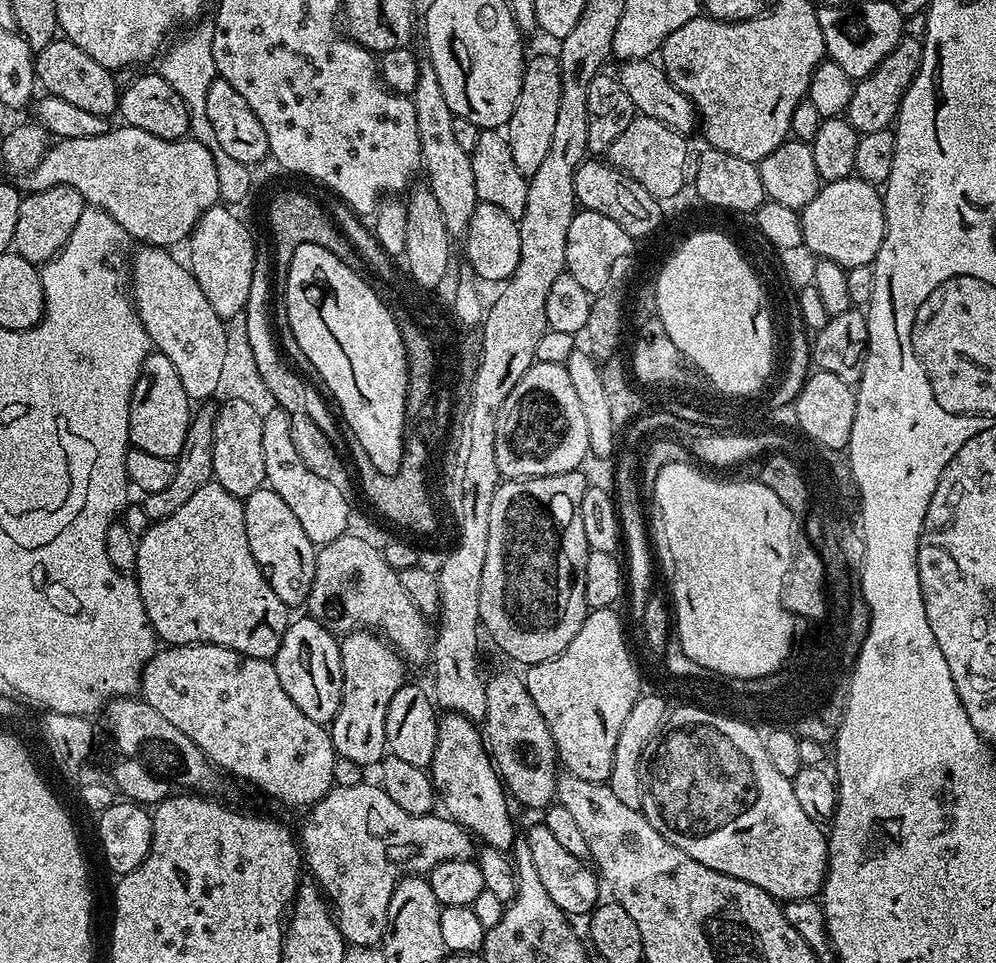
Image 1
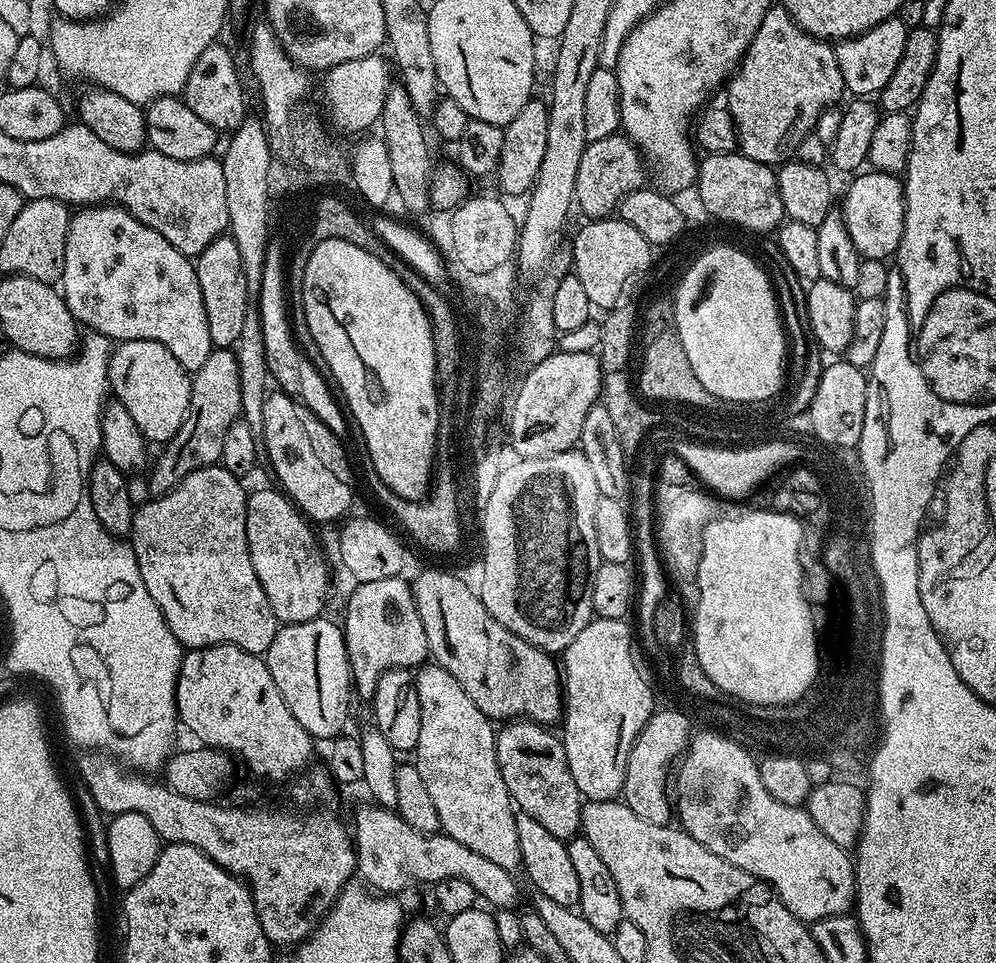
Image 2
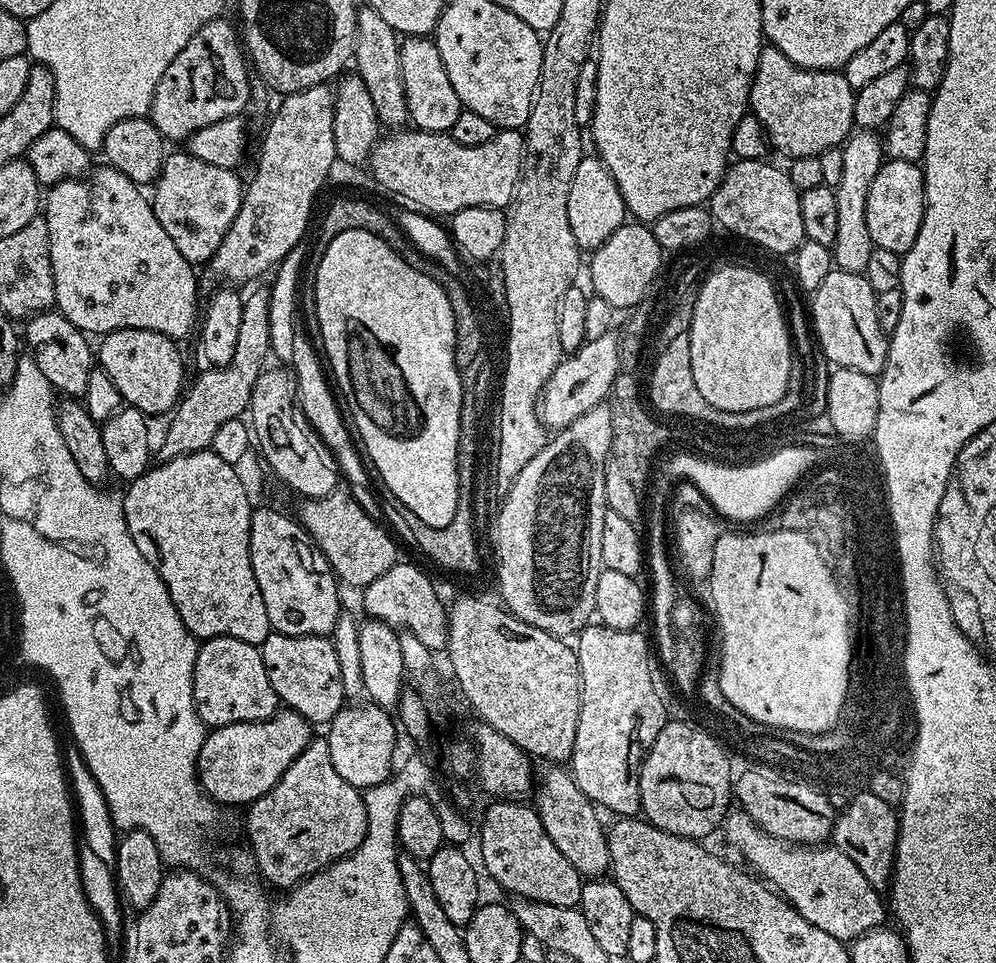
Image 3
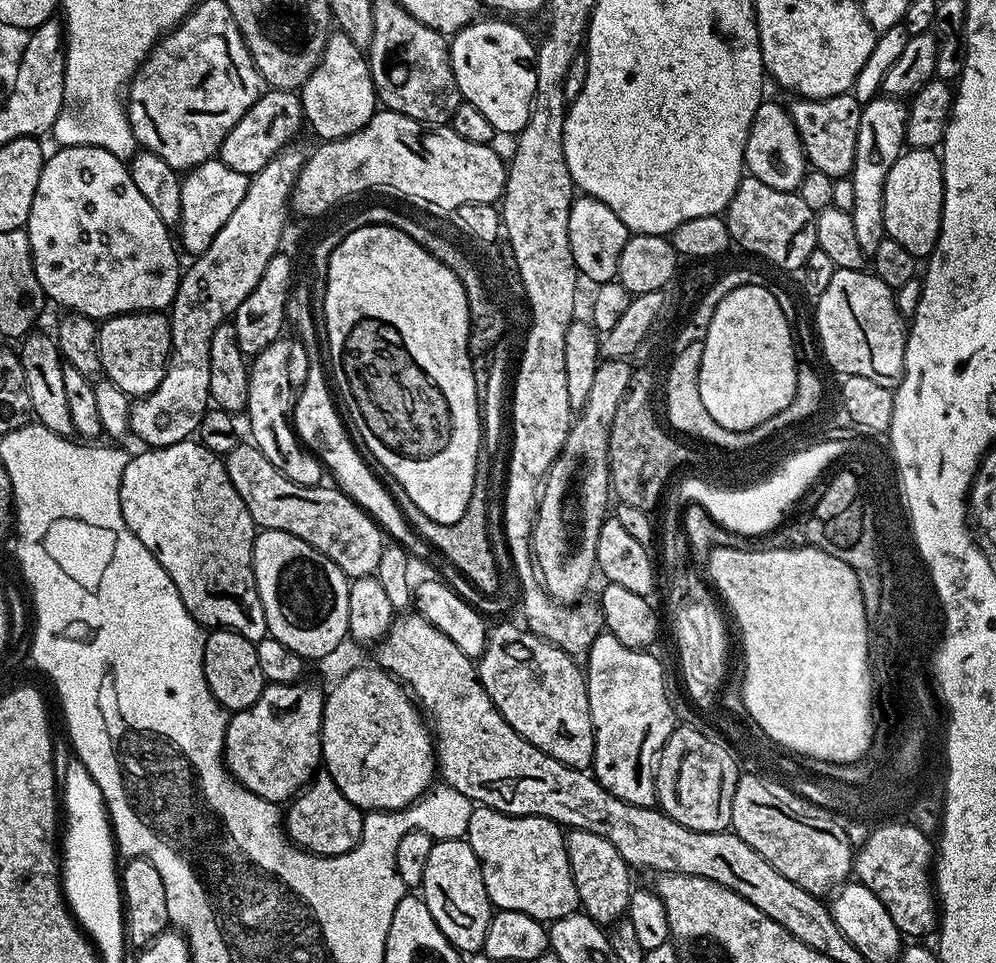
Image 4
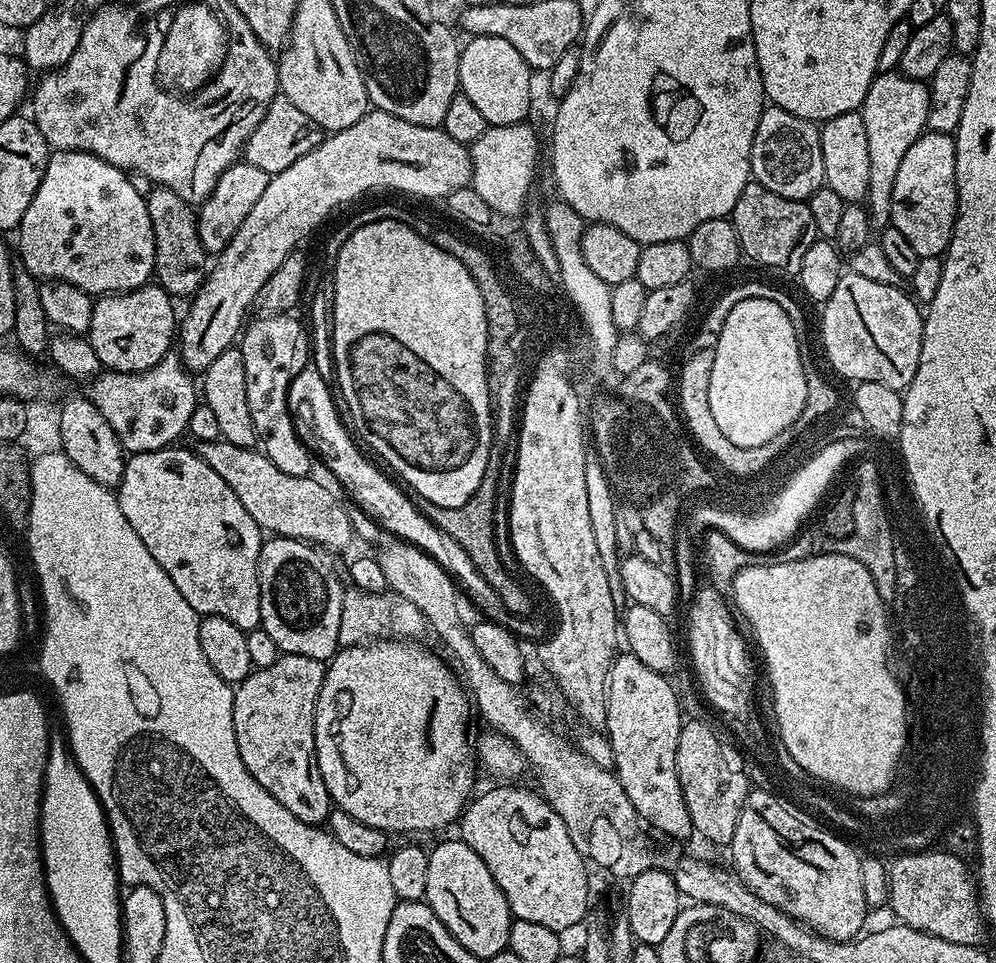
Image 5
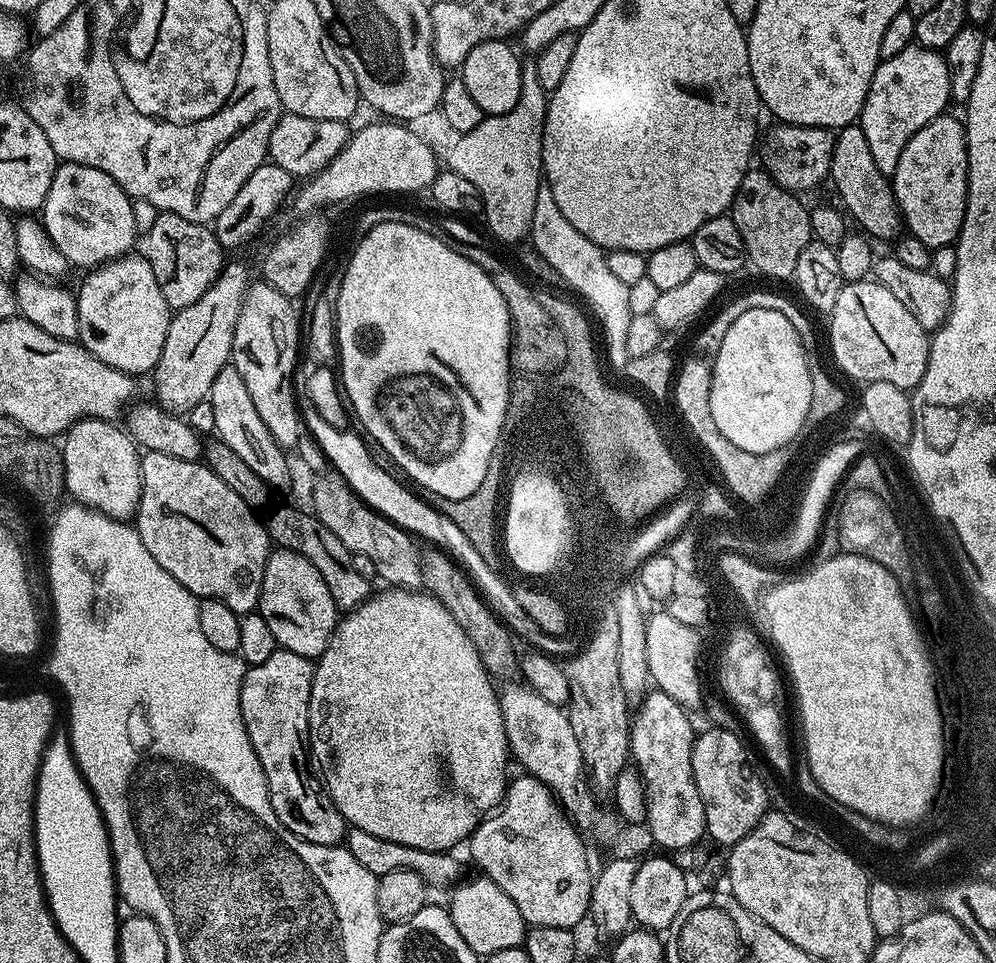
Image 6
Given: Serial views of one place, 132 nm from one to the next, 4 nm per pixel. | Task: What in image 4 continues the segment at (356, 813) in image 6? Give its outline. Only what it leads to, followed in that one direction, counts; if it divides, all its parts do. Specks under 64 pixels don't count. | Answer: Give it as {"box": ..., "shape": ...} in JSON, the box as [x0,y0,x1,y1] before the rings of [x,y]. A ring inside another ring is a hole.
{"box":[320,666,437,812],"shape":[[[379,666],[356,668],[348,672],[327,693],[320,731],[320,754],[329,778],[354,806],[370,812],[399,812],[408,808],[433,787],[437,775],[436,750],[430,725],[422,715],[409,689],[391,672]]]}

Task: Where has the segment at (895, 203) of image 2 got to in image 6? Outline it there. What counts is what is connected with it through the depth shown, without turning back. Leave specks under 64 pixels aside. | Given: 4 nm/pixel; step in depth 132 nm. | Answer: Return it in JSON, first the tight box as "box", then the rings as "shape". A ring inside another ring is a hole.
{"box":[890,115,968,249],"shape":[[[948,115],[926,122],[906,142],[898,170],[890,177],[903,227],[931,249],[955,245],[968,201],[968,136],[963,123]]]}

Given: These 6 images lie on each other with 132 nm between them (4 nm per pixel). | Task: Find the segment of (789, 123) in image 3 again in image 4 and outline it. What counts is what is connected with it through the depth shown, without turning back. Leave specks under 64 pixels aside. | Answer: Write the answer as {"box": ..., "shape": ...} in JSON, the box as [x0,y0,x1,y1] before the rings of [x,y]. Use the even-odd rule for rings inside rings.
{"box":[791,92,862,181],"shape":[[[843,92],[825,100],[796,98],[791,102],[792,121],[804,143],[809,165],[815,171],[826,174],[832,181],[851,177],[862,107],[855,96],[851,92]]]}

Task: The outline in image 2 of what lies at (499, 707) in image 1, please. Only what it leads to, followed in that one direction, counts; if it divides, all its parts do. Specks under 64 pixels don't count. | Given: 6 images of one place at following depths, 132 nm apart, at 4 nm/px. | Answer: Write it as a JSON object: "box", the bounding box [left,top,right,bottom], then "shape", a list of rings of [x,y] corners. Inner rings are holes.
{"box":[495,719,582,842],"shape":[[[509,719],[501,728],[495,733],[497,762],[513,805],[523,815],[534,818],[534,822],[541,824],[559,840],[565,842],[571,840],[579,833],[582,797],[574,782],[574,774],[570,774],[570,762],[566,762],[563,739],[557,733],[555,736],[551,727],[536,724],[527,719]]]}

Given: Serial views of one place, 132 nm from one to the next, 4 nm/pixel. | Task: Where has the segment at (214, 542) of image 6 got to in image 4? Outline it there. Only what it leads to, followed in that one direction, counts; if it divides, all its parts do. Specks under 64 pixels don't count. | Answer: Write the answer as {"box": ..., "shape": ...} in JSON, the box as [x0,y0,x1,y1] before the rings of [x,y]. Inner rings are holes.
{"box":[120,438,268,642],"shape":[[[192,438],[165,448],[148,448],[140,451],[144,452],[138,453],[128,465],[123,465],[122,468],[120,505],[122,506],[122,518],[126,518],[126,526],[130,526],[130,530],[140,539],[142,546],[146,546],[146,550],[150,550],[150,554],[154,554],[154,558],[158,558],[162,570],[166,570],[166,574],[170,574],[170,582],[174,582],[186,610],[201,626],[208,630],[228,628],[231,632],[242,634],[247,640],[253,642],[265,639],[268,636],[266,614],[262,610],[262,598],[258,594],[258,586],[252,569],[252,547],[256,541],[258,529],[250,518],[250,510],[246,510],[246,502],[242,502],[242,498],[238,498],[238,490],[234,490],[234,482],[230,482],[230,474],[224,468],[223,459],[217,453],[210,451],[206,445]]]}

